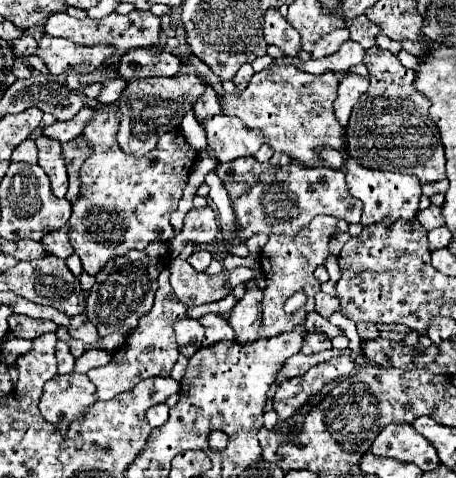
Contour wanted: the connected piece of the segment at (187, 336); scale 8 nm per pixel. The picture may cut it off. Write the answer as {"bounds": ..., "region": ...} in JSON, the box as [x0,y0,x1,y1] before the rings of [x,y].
{"bounds":[175,319,203,357],"region":[[[181,319],[179,323],[175,323],[175,335],[177,335],[179,351],[185,357],[191,357],[201,347],[203,325],[195,319]]]}

